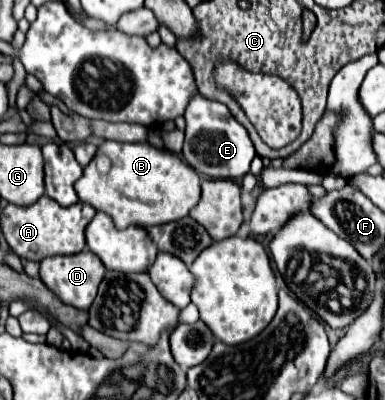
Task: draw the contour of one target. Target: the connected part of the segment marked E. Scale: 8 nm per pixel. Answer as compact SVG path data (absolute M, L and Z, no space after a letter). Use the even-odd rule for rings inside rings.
M196 95L188 103L184 119L186 119L186 139L182 147L182 157L192 169L214 179L232 179L232 181L240 181L250 171L250 161L256 157L256 149L250 141L248 131L232 117L226 105Z

